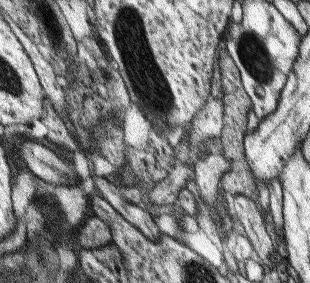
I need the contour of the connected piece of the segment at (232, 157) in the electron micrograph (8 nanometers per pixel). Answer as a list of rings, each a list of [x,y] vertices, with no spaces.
[[[223,50],[220,53],[219,68],[221,70],[221,81],[223,90],[223,101],[225,104],[224,111],[224,131],[222,132],[222,144],[223,153],[230,160],[230,164],[233,164],[233,170],[227,171],[227,180],[231,180],[235,192],[239,192],[239,195],[249,194],[253,198],[259,198],[259,190],[257,190],[257,184],[255,184],[255,174],[253,174],[251,163],[248,161],[248,156],[245,150],[244,140],[247,135],[247,122],[251,122],[251,114],[256,114],[255,103],[249,96],[242,81],[242,74],[239,70],[238,64],[235,59],[226,51]]]

